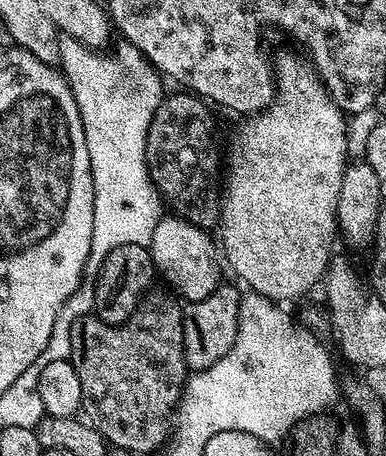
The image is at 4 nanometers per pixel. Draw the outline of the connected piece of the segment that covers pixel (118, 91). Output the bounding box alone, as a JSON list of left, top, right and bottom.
[39,38,165,368]

